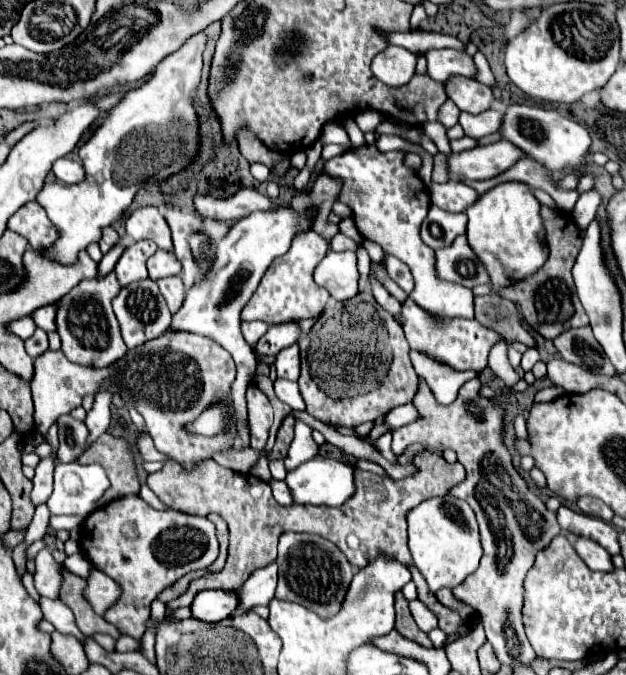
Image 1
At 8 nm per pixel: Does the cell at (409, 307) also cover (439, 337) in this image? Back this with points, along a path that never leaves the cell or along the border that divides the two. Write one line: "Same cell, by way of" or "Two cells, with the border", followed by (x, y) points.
Same cell, by way of (423, 325)

